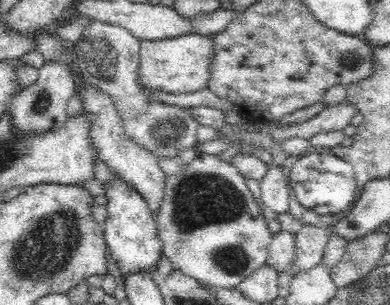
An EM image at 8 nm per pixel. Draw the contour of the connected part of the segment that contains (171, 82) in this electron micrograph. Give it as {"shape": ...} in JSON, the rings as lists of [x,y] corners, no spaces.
{"shape":[[[186,33],[185,36],[166,38],[163,40],[141,41],[137,80],[147,90],[159,90],[164,94],[188,94],[207,86],[209,65],[214,58],[214,35],[202,33]]]}

